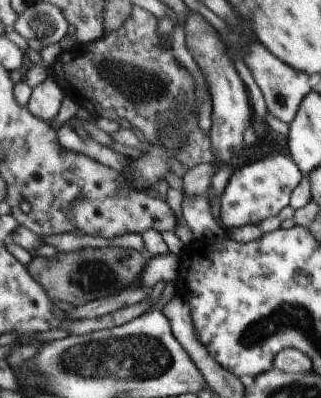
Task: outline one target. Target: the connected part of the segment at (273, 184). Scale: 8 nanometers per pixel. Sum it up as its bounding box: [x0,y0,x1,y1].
[219,150,304,228]

